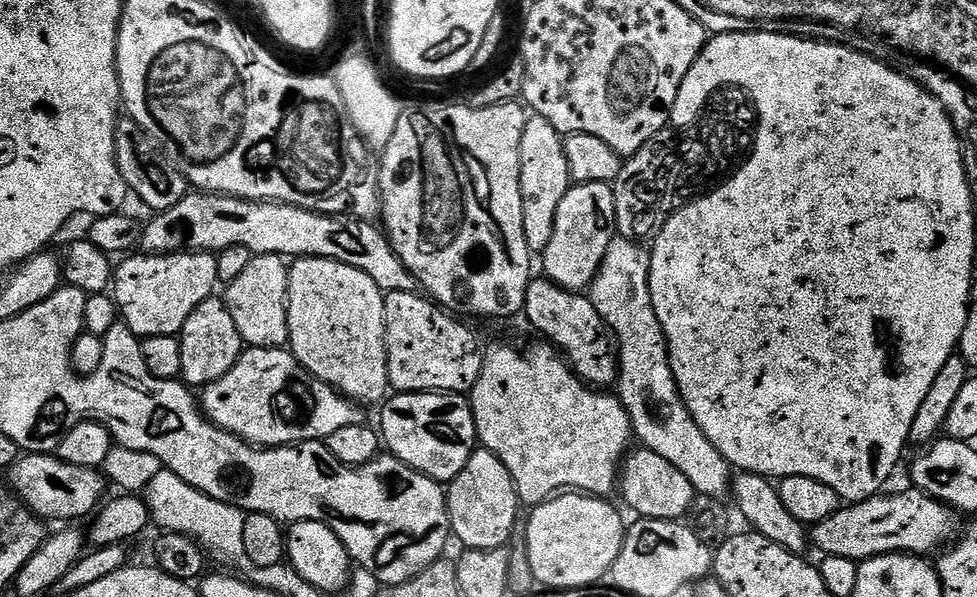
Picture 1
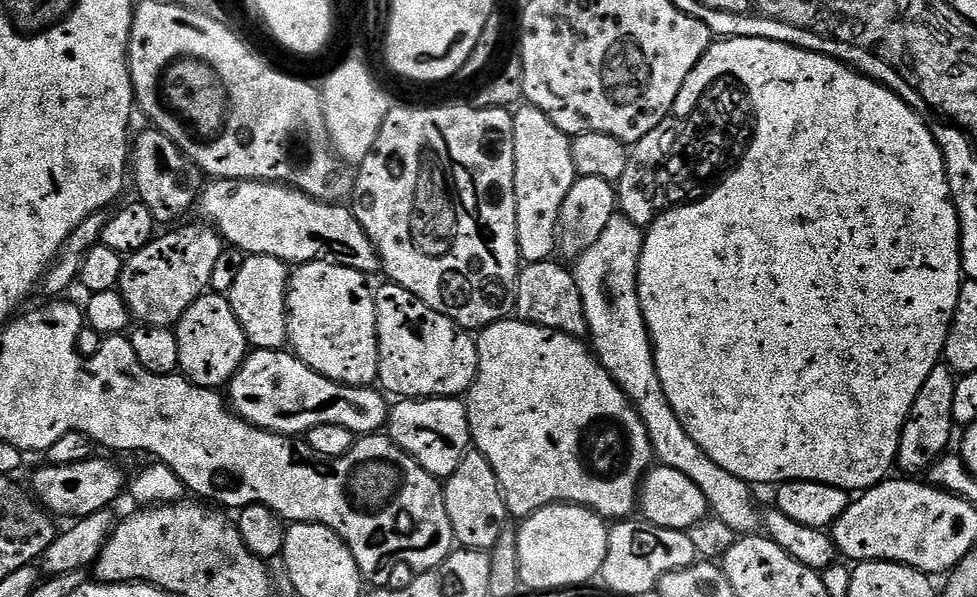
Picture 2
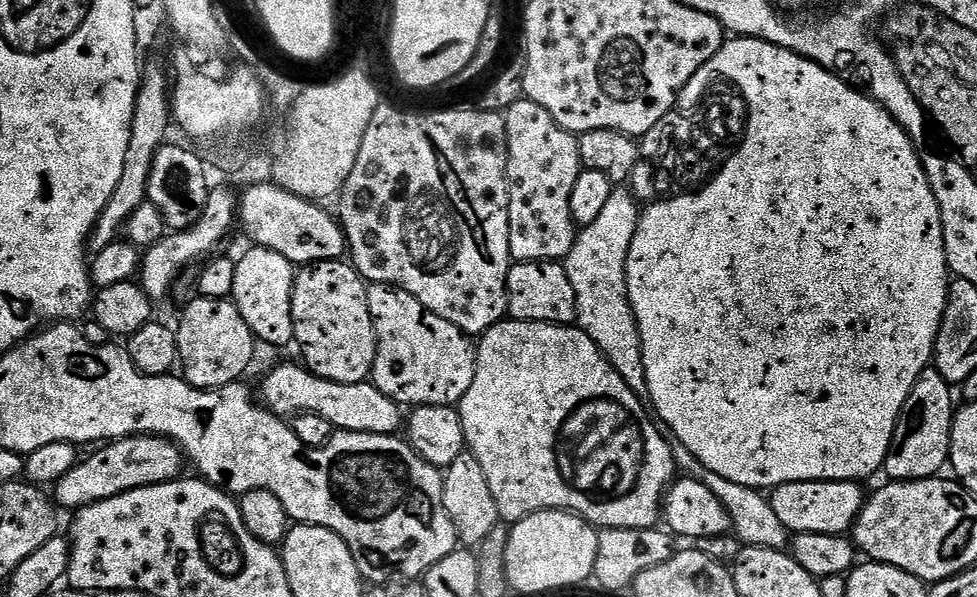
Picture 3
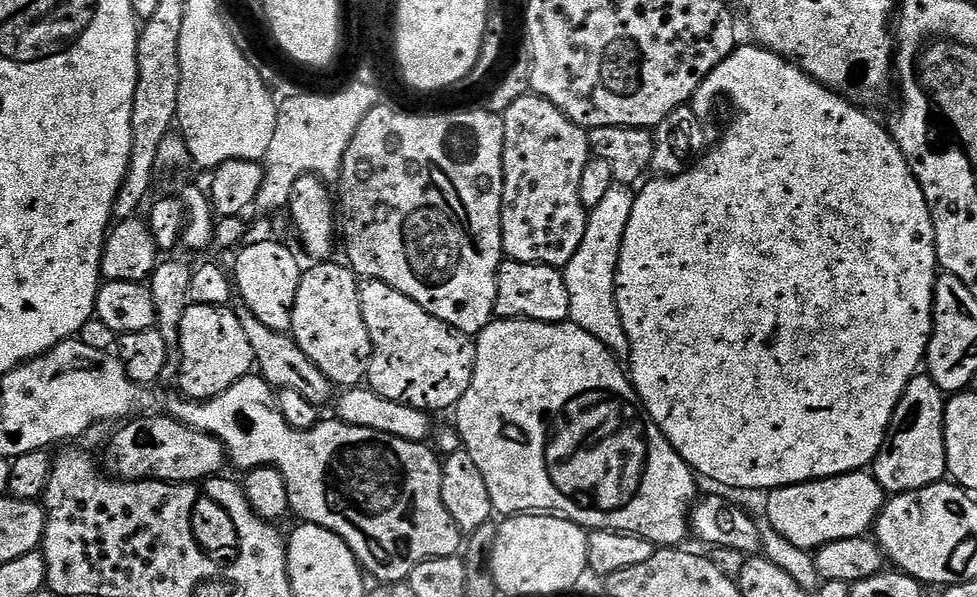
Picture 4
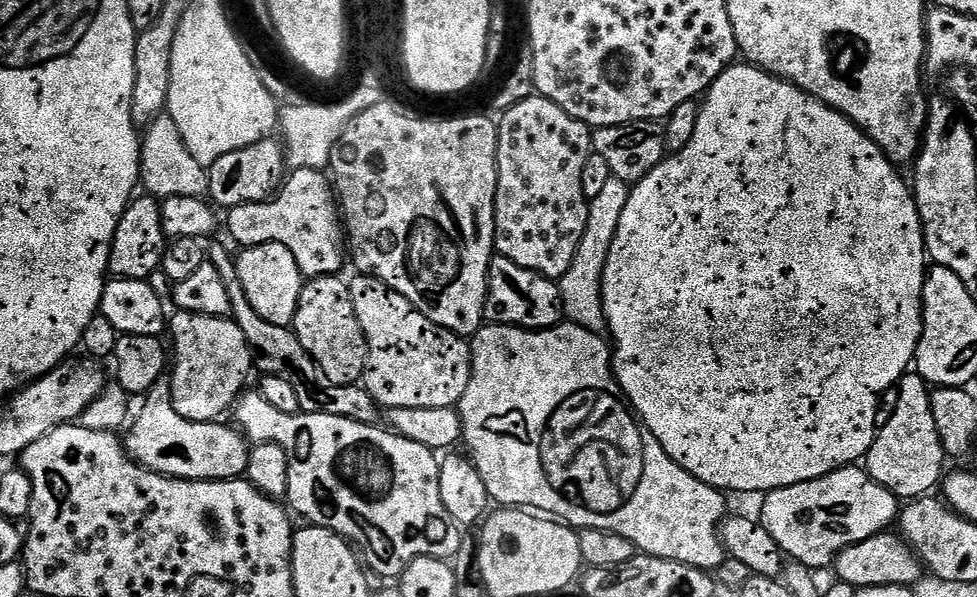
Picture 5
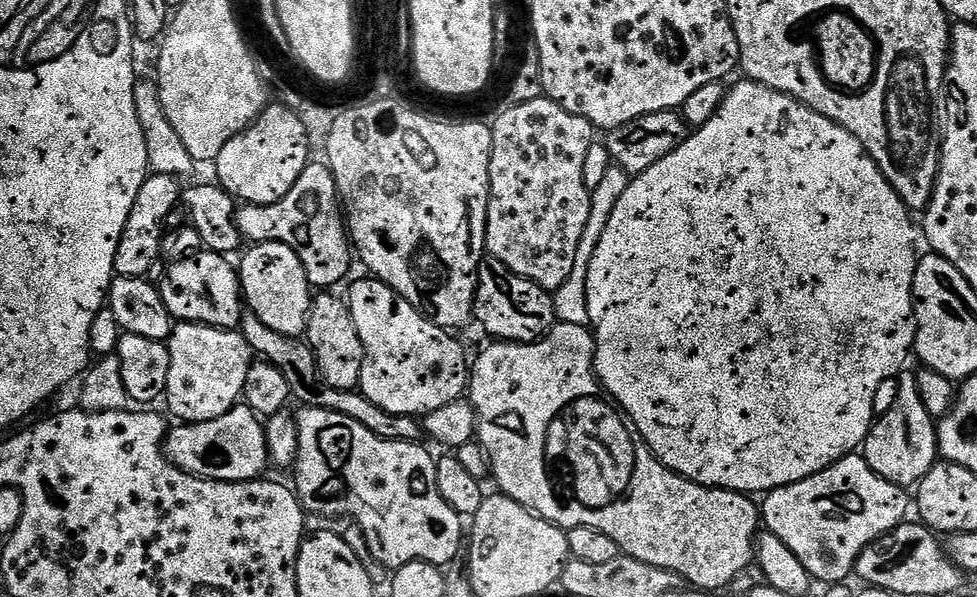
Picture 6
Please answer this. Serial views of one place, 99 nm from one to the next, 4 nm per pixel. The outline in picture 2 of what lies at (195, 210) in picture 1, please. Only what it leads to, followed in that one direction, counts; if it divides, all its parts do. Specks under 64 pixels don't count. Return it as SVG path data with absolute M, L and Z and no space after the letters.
M213 179L203 185L198 197L198 212L205 216L201 217L215 228L231 247L240 249L248 256L278 258L289 266L309 264L317 260L346 266L350 270L358 270L365 274L381 271L378 254L370 238L356 221L351 207L341 206L336 202L313 200L305 192L298 192L295 188L270 184L266 180Z

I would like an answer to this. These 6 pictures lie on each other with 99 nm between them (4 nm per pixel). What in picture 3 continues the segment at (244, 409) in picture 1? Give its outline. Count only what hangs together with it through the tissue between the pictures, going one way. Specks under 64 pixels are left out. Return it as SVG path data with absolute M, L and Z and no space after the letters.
M280 364L261 382L260 392L258 388L258 400L269 412L281 418L291 418L302 412L322 414L322 418L326 418L326 422L330 422L333 429L342 432L395 436L401 431L401 405L386 394L382 394L382 390L378 390L375 384L330 382L315 376L307 367L297 364Z

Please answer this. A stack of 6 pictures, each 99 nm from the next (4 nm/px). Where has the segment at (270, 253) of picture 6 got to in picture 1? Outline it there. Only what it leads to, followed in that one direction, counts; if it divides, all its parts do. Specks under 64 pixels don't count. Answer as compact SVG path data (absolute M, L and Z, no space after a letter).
M267 254L253 255L250 266L234 278L234 282L227 285L226 303L230 310L230 318L234 318L234 326L238 326L238 334L244 339L249 348L282 348L288 342L288 269L283 256L269 256Z

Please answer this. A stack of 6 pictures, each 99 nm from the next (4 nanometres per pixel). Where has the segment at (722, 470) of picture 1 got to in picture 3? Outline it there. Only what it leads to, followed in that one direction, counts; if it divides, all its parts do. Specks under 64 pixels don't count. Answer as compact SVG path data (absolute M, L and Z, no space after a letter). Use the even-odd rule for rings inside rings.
M613 187L610 199L606 202L606 207L598 213L598 218L594 218L594 222L583 225L577 231L574 246L562 263L570 278L570 286L574 286L576 324L592 339L594 346L602 350L610 366L614 366L614 370L622 374L622 382L626 382L626 386L630 386L636 396L644 398L648 394L648 383L646 370L642 366L642 342L626 286L626 258L630 254L630 242L634 242L634 230L638 230L641 211L641 205L627 187ZM676 444L673 447L672 456L681 473L687 474L691 479L702 481L710 490L710 494L714 494L714 498L718 498L718 502L722 502L722 506L726 506L726 514L730 514L732 519L732 532L741 545L750 548L779 548L781 550L789 547L790 533L788 528L782 526L778 514L774 514L771 499L763 491L738 486L738 482L730 482L726 478L706 470L706 466L702 466L702 462L698 462L698 458L694 458L694 454L690 454L690 450L686 450L686 446L681 444Z

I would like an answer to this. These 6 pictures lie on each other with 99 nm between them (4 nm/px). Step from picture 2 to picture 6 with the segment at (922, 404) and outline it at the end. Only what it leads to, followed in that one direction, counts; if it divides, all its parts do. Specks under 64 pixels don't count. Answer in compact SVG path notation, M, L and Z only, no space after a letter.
M915 375L899 377L900 389L892 405L873 423L862 445L864 461L886 482L901 486L919 485L920 479L938 462L936 424L934 417L922 406L922 398L916 389Z

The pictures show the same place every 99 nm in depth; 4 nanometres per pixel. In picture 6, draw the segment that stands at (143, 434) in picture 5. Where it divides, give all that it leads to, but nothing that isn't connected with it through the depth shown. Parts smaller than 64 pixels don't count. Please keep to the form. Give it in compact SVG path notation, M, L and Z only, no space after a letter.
M241 402L231 408L222 418L214 418L210 422L186 424L183 422L175 425L177 428L167 433L166 451L168 459L177 464L183 472L191 476L201 476L204 480L221 480L227 484L242 484L245 480L259 480L269 471L268 447L264 437L264 424L261 417L257 416L247 404Z

